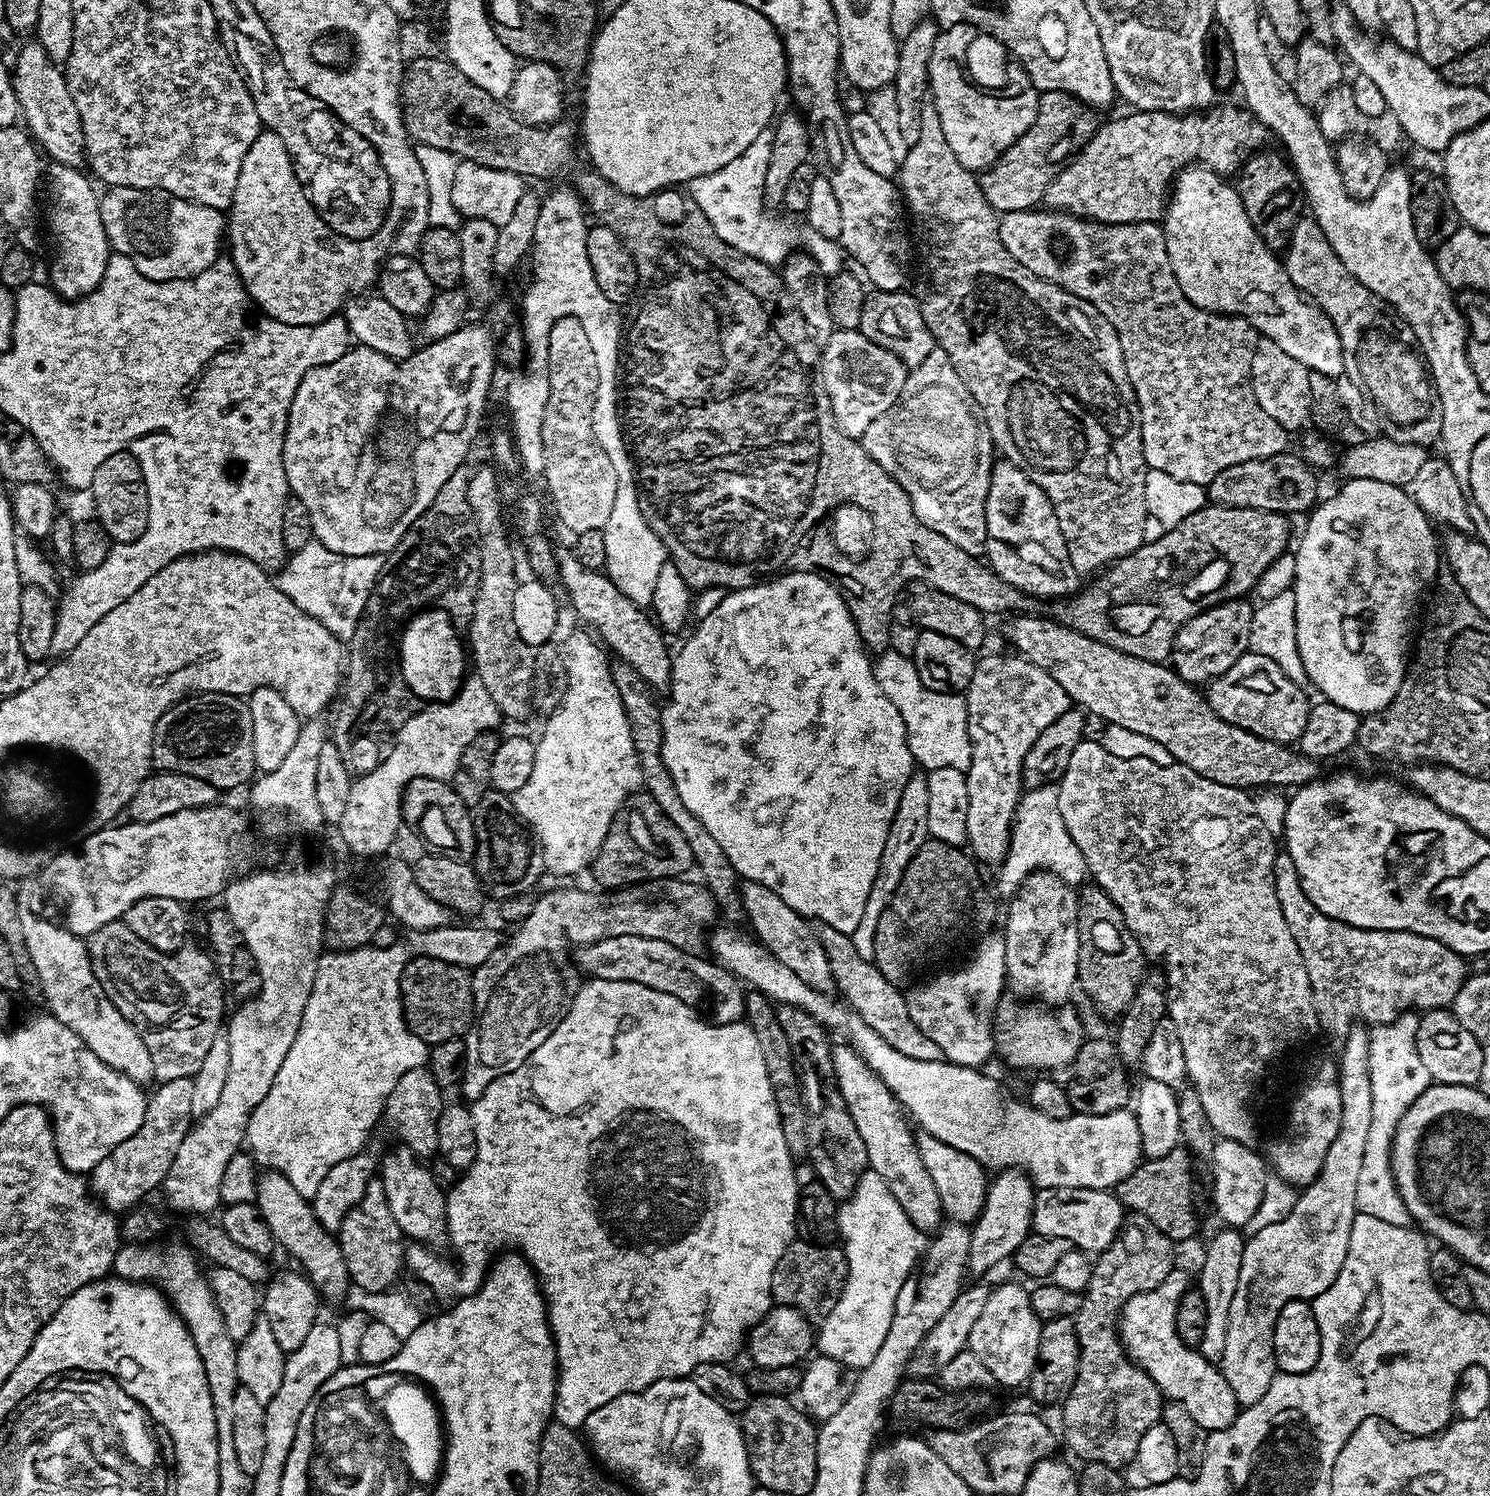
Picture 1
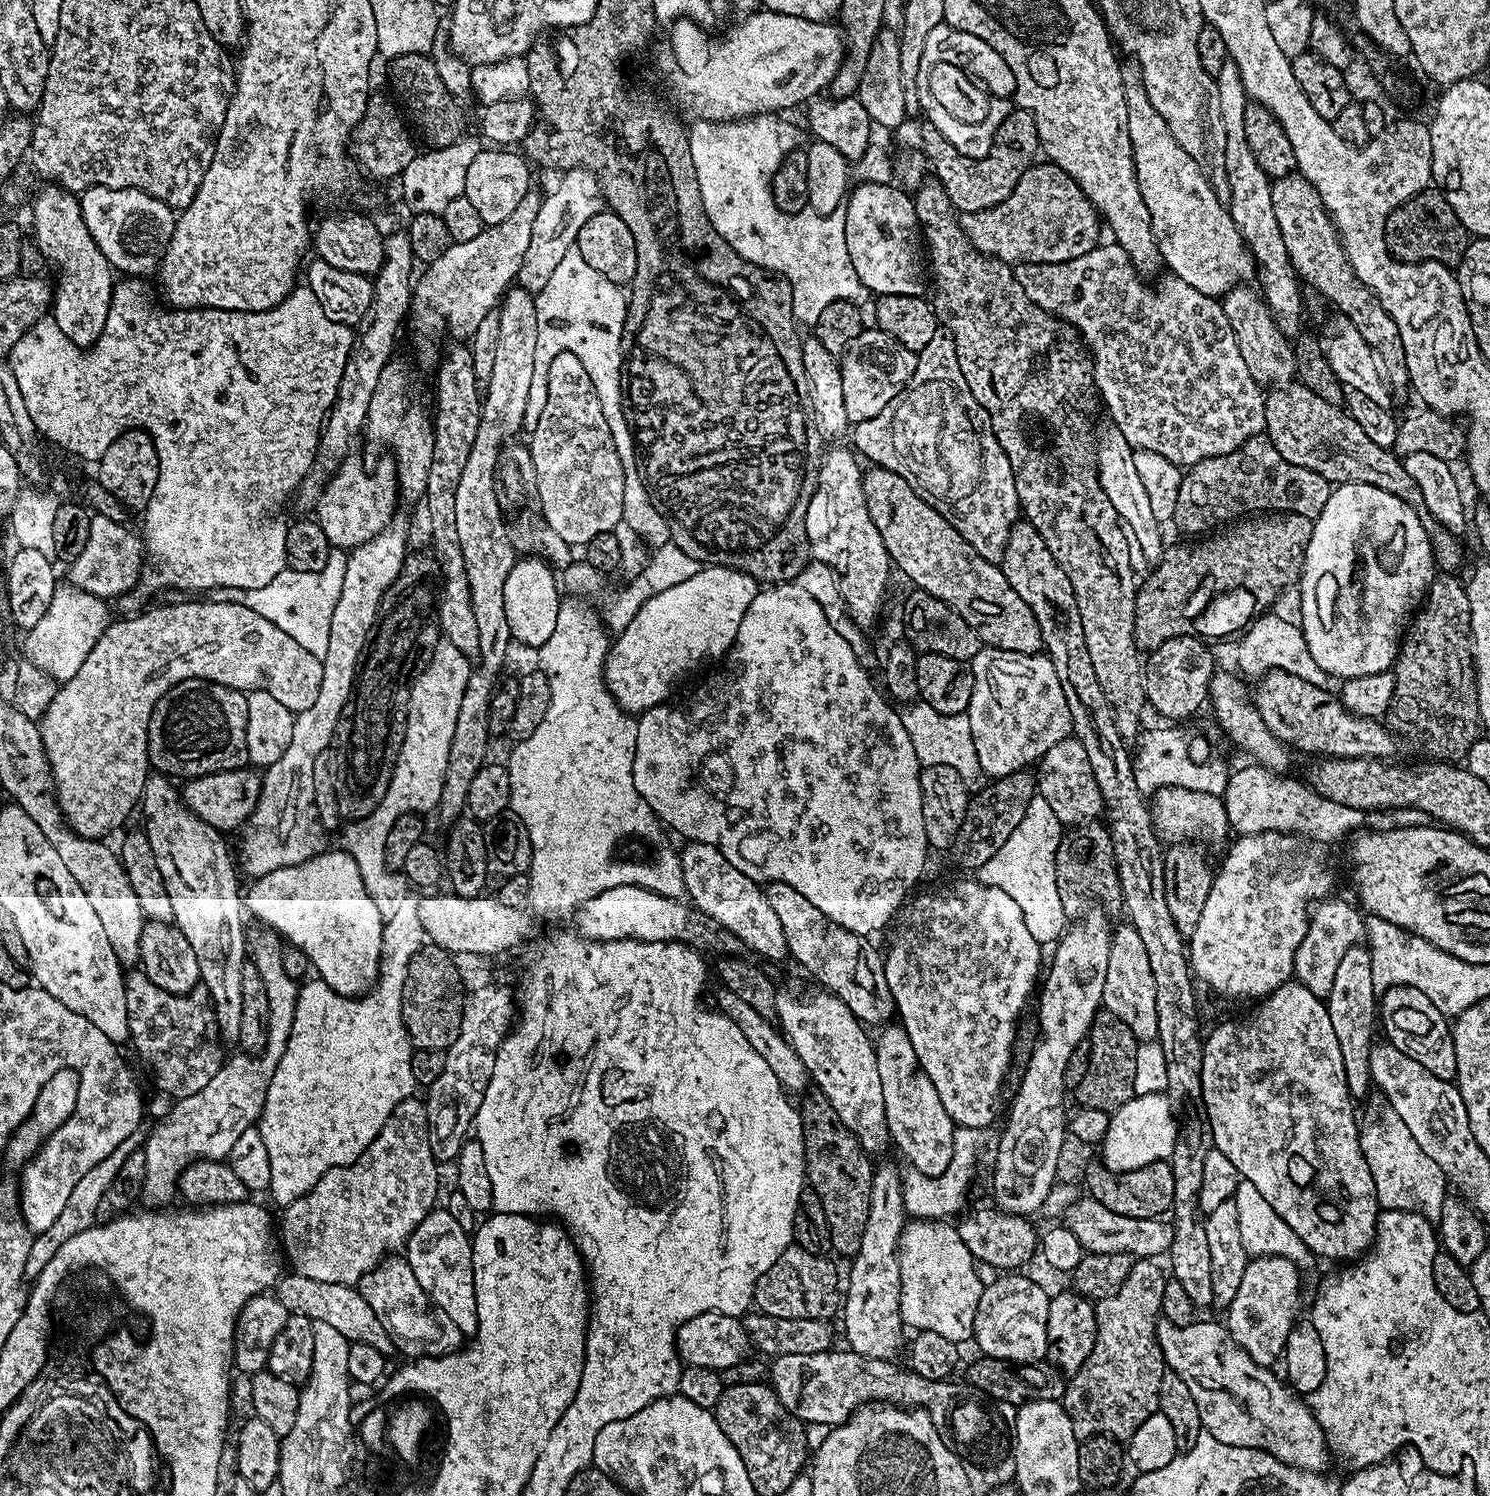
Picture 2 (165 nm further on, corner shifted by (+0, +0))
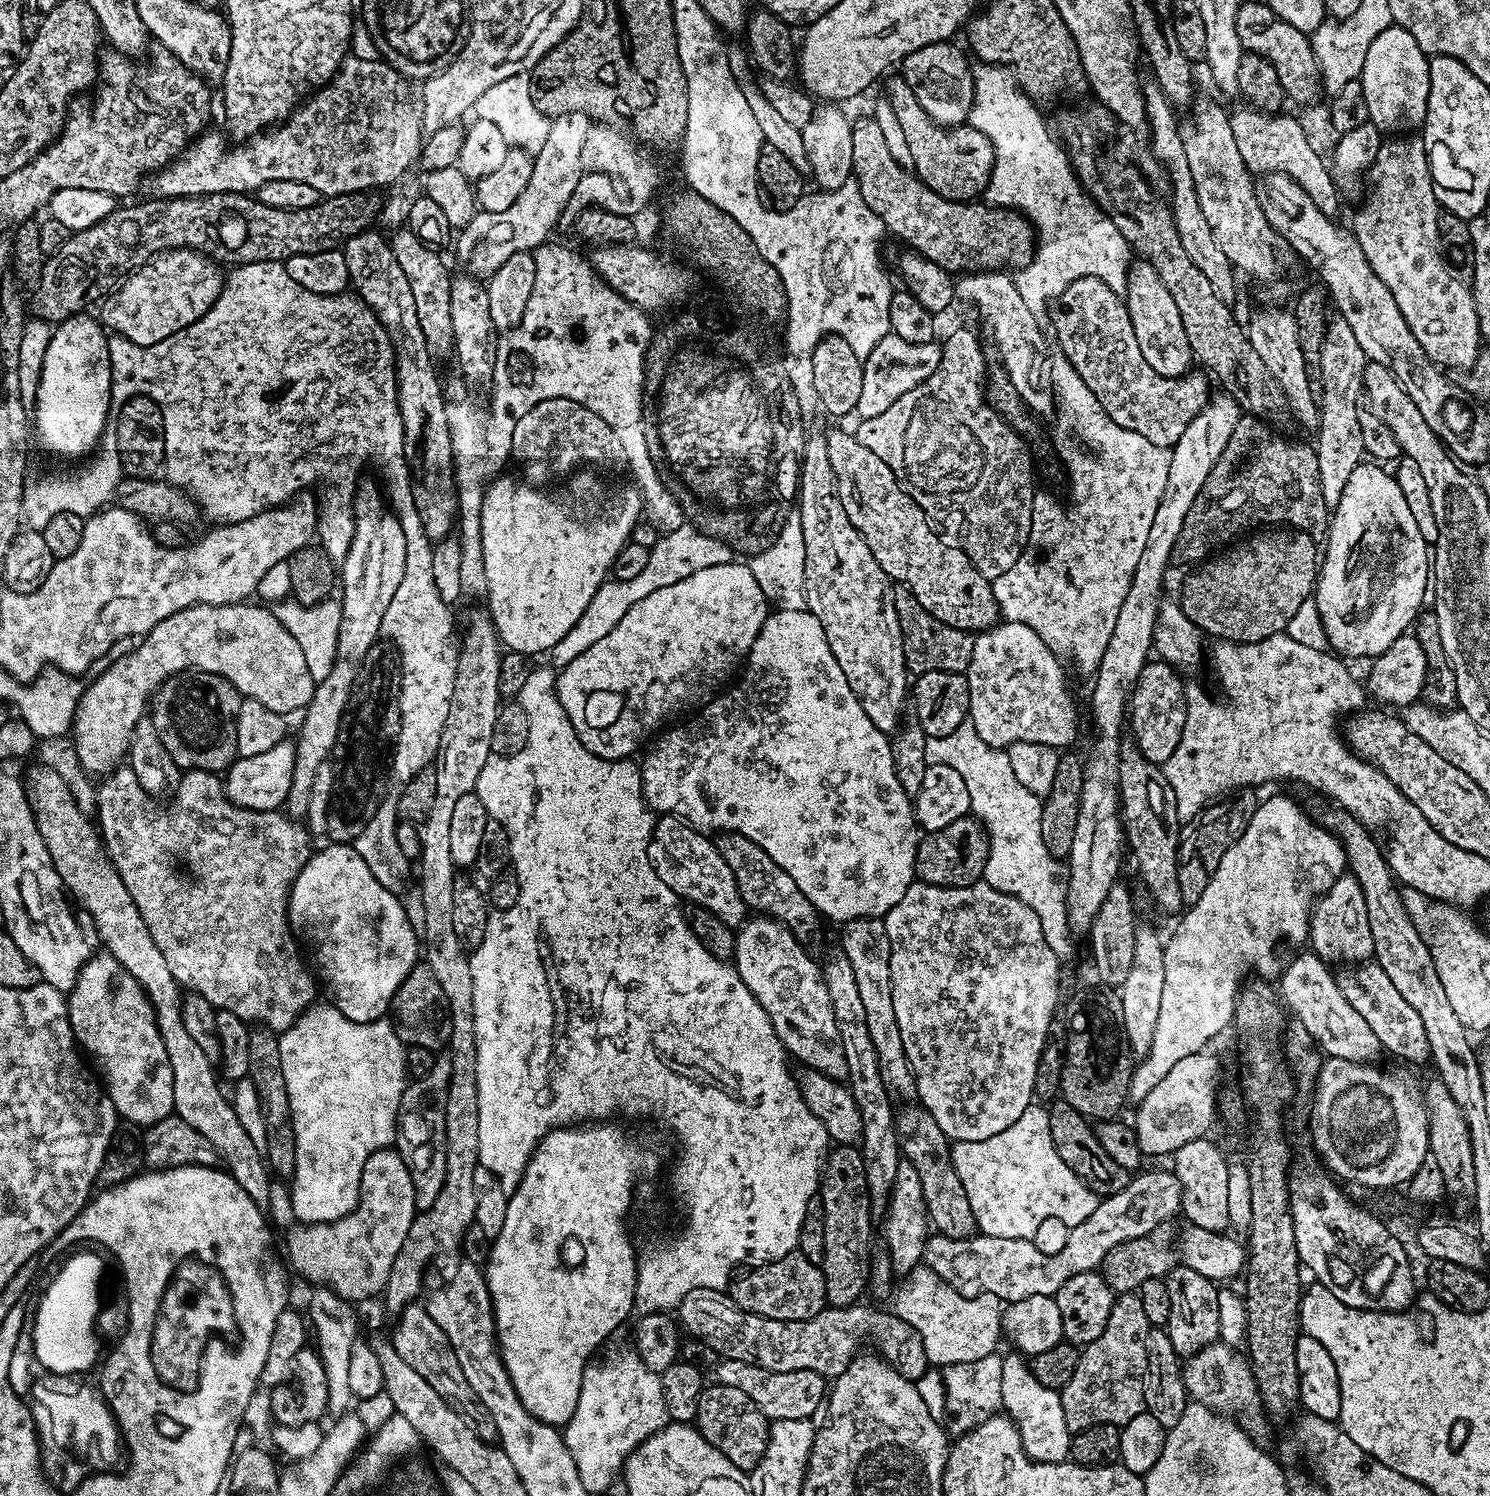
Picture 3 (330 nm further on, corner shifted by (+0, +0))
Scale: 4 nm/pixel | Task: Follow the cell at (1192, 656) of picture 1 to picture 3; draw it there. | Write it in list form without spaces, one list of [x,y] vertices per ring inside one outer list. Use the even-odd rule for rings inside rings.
[[[1159,658],[1153,659],[1145,664],[1130,697],[1130,728],[1132,724],[1134,743],[1146,759],[1161,766],[1168,761],[1170,754],[1174,754],[1174,750],[1178,750],[1178,742],[1186,726],[1188,698],[1186,684],[1180,681],[1179,674],[1170,664]]]

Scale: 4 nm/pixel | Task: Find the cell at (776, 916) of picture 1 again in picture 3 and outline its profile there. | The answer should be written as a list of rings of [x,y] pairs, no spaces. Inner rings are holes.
[[[661,815],[653,827],[648,856],[662,882],[683,901],[718,914],[718,918],[734,930],[744,923],[750,912],[749,906],[739,893],[738,882],[730,867],[705,833],[674,815]]]

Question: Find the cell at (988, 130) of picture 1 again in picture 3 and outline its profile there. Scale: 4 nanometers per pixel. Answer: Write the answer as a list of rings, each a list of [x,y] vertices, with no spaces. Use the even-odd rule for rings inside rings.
[[[945,42],[922,46],[902,61],[904,81],[914,90],[916,100],[930,114],[930,118],[945,126],[960,126],[968,119],[974,99],[974,72],[968,69],[969,57],[955,48],[955,43]]]

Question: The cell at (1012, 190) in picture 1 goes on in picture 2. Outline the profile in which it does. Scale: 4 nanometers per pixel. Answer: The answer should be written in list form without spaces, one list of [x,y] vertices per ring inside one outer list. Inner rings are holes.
[[[1021,107],[1009,111],[1008,117],[1000,123],[994,134],[990,154],[980,160],[958,154],[958,150],[954,150],[954,146],[942,138],[933,124],[924,122],[921,125],[919,143],[922,151],[931,171],[936,171],[935,179],[946,190],[952,207],[960,214],[986,210],[990,206],[998,206],[998,202],[1006,202],[1006,198],[1010,198],[1010,190],[1018,186],[1018,178],[1022,178],[1022,174],[1026,174],[1026,170],[1032,167],[1041,151],[1034,118]]]

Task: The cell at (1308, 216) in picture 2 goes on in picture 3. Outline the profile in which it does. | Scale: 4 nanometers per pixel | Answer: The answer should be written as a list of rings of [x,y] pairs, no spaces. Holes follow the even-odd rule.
[[[1243,106],[1231,113],[1234,142],[1238,142],[1238,154],[1242,154],[1242,162],[1253,174],[1281,172],[1294,178],[1310,198],[1314,198],[1314,206],[1322,210],[1322,214],[1330,217],[1337,215],[1342,196],[1337,191],[1332,173],[1326,160],[1316,153],[1314,145],[1308,141],[1304,128],[1292,116],[1261,112],[1259,108]]]

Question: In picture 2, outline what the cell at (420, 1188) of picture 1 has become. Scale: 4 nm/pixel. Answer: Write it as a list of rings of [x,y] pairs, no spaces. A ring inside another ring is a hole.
[[[437,1206],[428,1212],[410,1234],[406,1245],[406,1259],[418,1286],[426,1290],[429,1300],[465,1334],[476,1331],[476,1295],[474,1294],[474,1266],[472,1265],[472,1237],[449,1213],[447,1207]]]

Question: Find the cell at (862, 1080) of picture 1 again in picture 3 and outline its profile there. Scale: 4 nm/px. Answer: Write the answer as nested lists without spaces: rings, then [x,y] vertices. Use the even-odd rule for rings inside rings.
[[[756,914],[745,919],[736,932],[734,967],[736,973],[742,978],[742,982],[746,982],[754,998],[758,998],[758,1002],[766,1010],[785,1049],[795,1059],[797,1056],[803,1067],[818,1070],[829,1076],[831,1080],[843,1081],[848,1075],[848,1066],[846,1054],[842,1052],[842,1038],[838,1030],[838,1022],[834,1022],[834,1006],[830,998],[830,990],[826,990],[824,985],[821,965],[815,964],[804,952],[806,952],[805,945],[796,940],[795,934],[788,927],[767,915]]]

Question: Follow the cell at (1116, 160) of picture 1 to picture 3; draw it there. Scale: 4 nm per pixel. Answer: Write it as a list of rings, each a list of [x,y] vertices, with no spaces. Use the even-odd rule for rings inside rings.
[[[875,115],[855,117],[852,137],[852,175],[858,182],[858,190],[862,190],[864,207],[898,239],[905,240],[911,251],[919,252],[949,274],[961,271],[959,268],[964,264],[964,256],[973,260],[980,270],[1019,270],[1035,256],[1036,229],[1027,216],[984,202],[957,202],[942,198],[926,187],[919,176],[909,169],[900,168],[898,162],[890,158],[890,150]]]

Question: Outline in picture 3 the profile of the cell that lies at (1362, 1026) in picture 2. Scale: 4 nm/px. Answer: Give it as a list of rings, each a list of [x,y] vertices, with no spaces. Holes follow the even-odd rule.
[[[1351,874],[1339,876],[1334,886],[1330,886],[1330,890],[1326,890],[1312,905],[1308,940],[1311,951],[1325,962],[1368,962],[1373,959],[1374,941],[1366,914],[1366,901],[1359,882]]]

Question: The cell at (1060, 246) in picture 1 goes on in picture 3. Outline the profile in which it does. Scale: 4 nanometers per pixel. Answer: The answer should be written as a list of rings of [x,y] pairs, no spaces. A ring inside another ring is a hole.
[[[1083,276],[1075,280],[1058,297],[1057,304],[1060,305],[1052,316],[1052,324],[1056,327],[1059,351],[1072,363],[1082,382],[1090,386],[1106,414],[1110,414],[1118,426],[1171,449],[1178,438],[1182,438],[1188,423],[1208,403],[1209,377],[1199,376],[1192,370],[1187,376],[1171,378],[1150,370],[1150,362],[1142,358],[1138,338],[1134,338],[1127,303],[1098,278]]]

